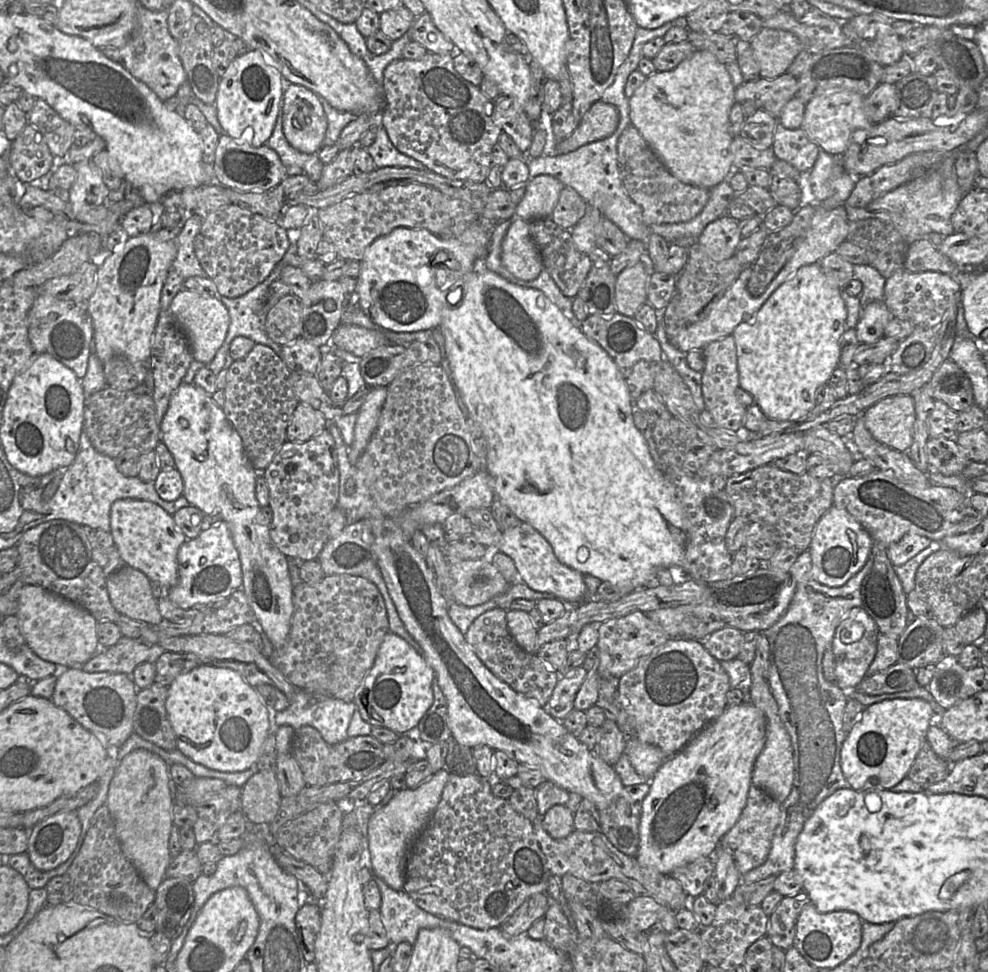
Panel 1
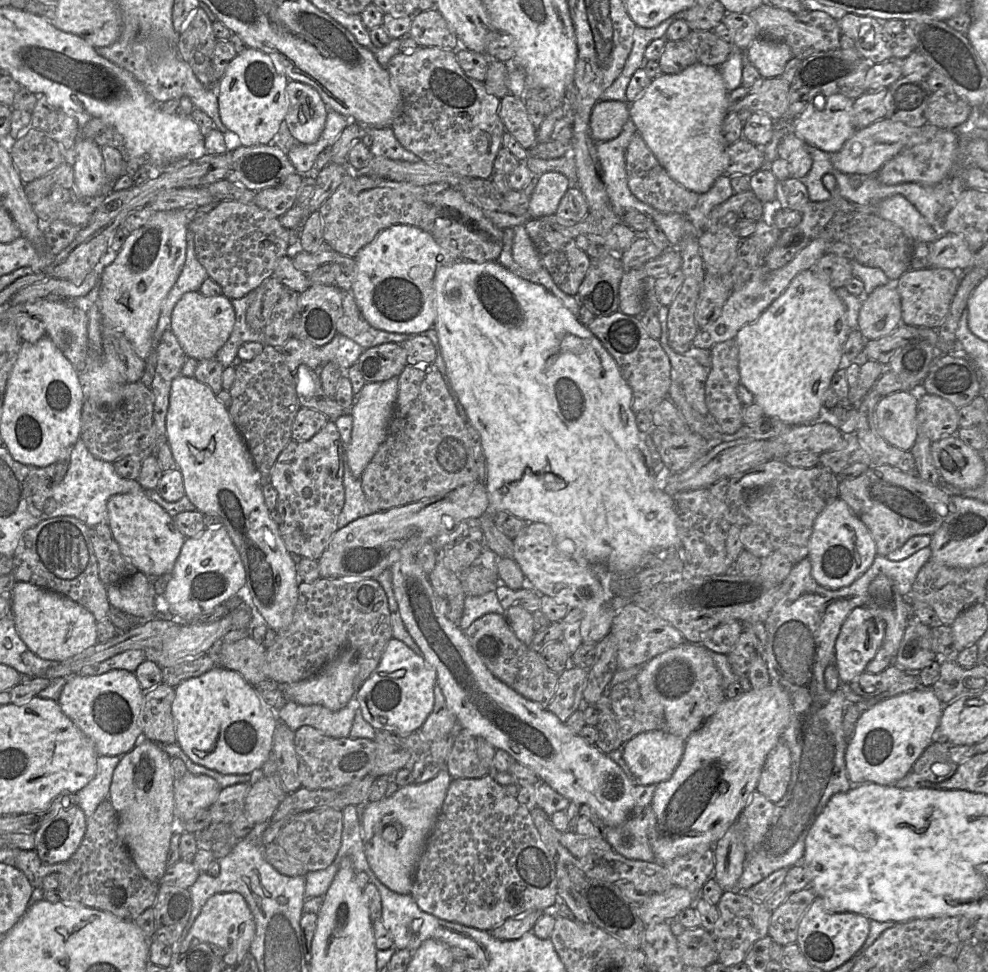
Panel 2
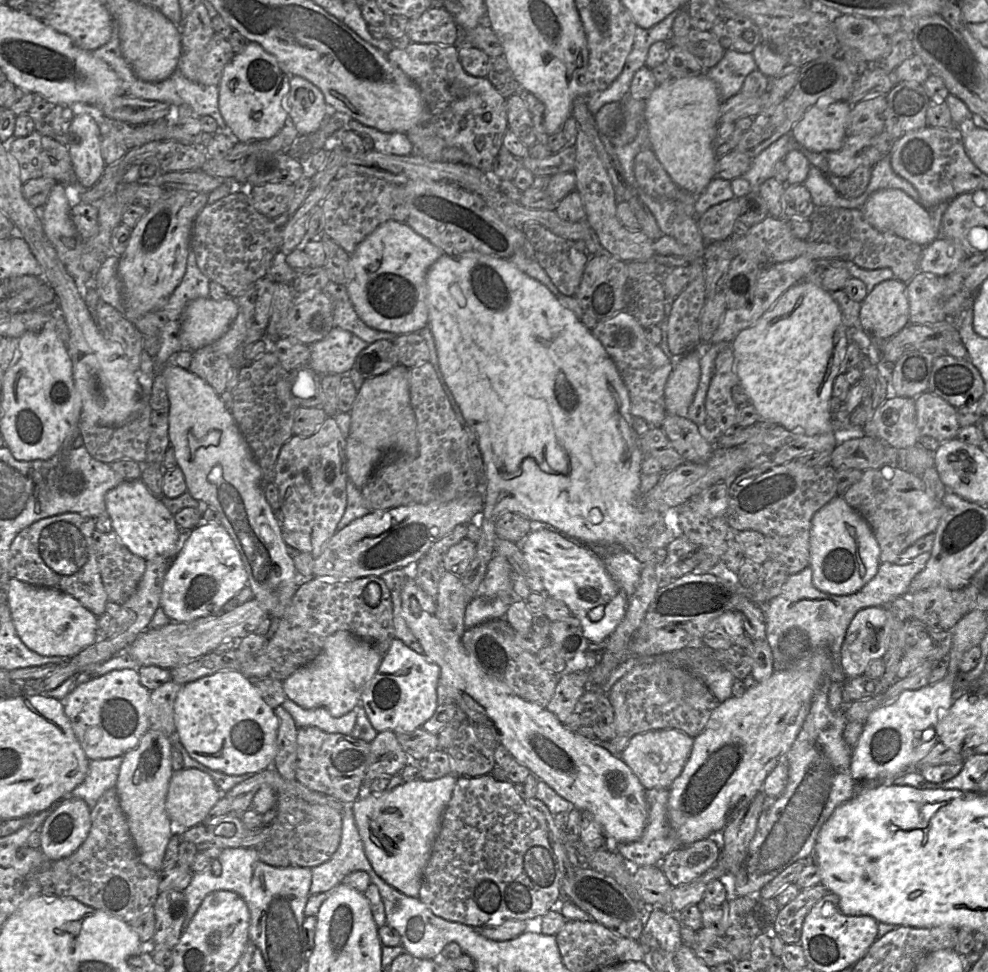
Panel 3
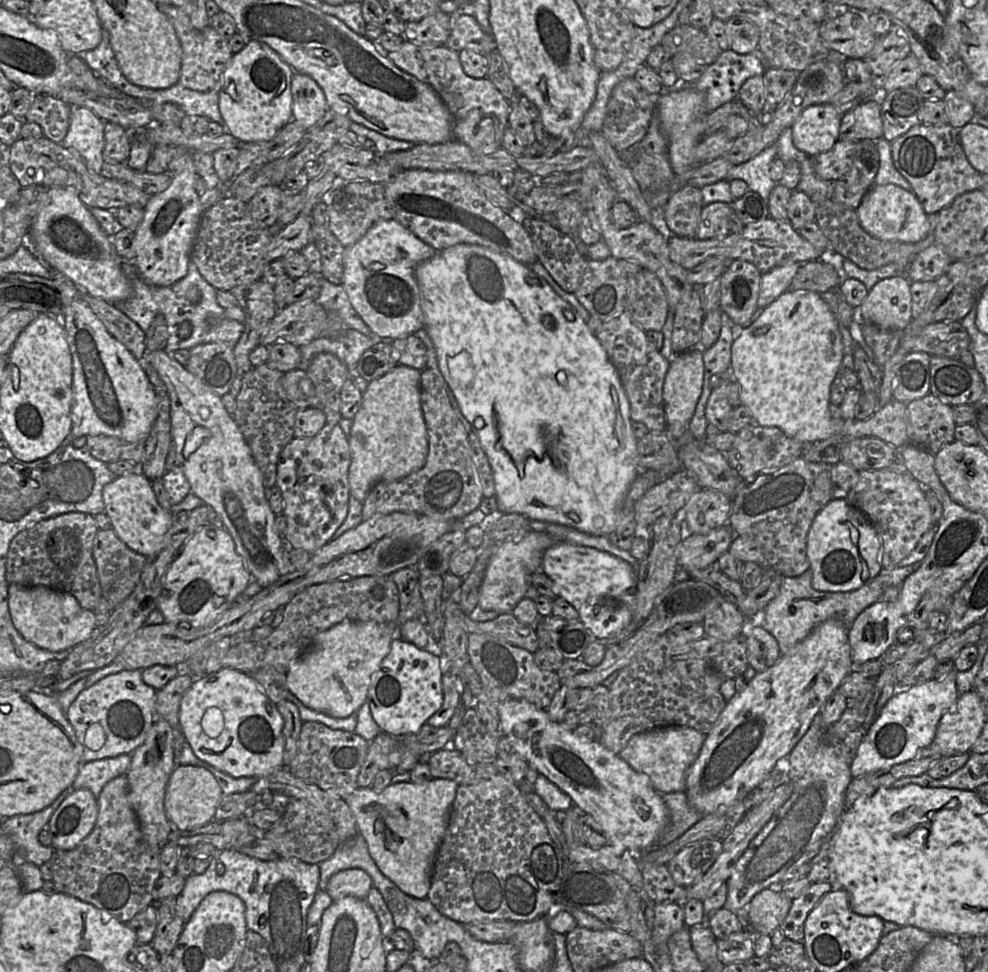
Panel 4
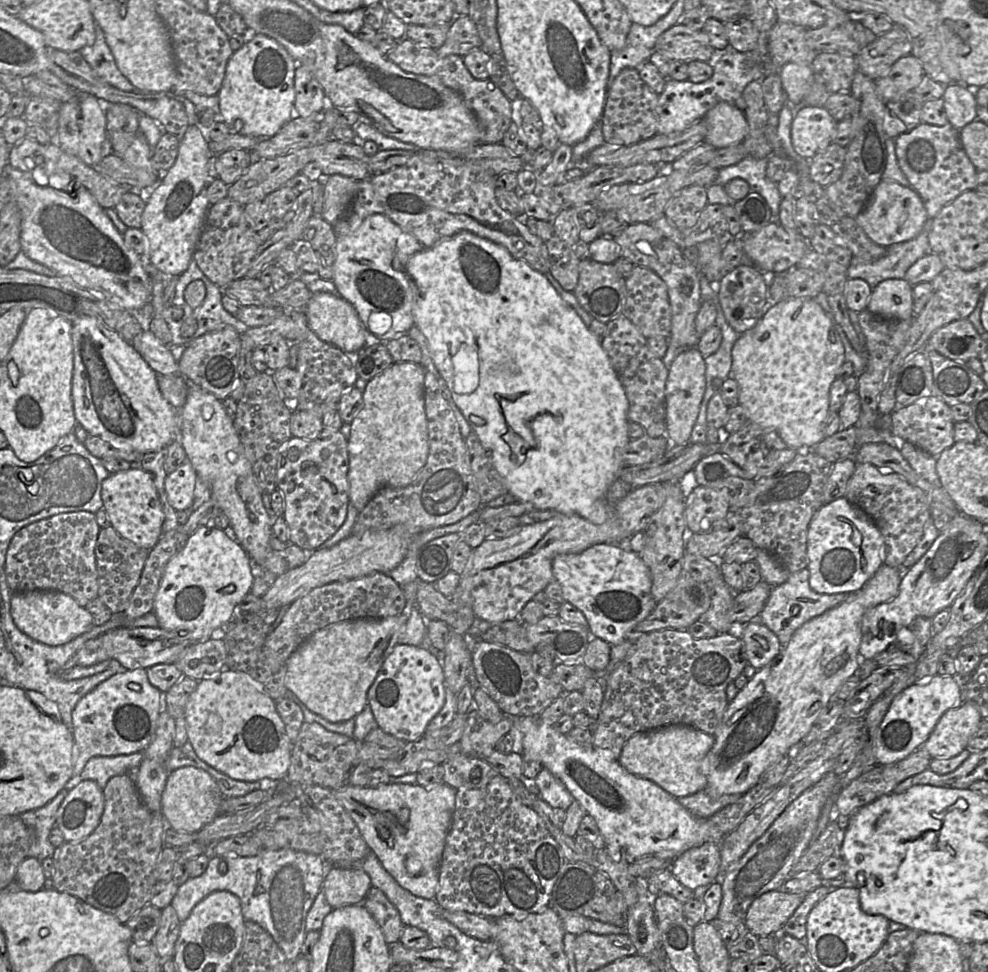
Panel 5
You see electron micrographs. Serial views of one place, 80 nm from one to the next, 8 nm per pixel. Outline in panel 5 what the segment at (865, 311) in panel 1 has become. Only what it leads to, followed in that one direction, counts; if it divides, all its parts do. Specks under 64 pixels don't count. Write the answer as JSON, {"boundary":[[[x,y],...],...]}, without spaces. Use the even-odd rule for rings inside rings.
{"boundary":[[[886,279],[873,288],[867,309],[884,318],[914,317],[912,285],[906,279]]]}

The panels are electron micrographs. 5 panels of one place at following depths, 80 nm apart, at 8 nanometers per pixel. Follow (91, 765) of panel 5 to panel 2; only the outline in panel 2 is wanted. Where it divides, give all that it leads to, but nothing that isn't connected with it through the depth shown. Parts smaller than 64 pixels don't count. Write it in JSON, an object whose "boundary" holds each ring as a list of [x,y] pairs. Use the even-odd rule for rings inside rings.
{"boundary":[[[99,756],[94,778],[75,793],[75,805],[79,806],[89,819],[105,799],[109,799],[113,773],[122,756]]]}

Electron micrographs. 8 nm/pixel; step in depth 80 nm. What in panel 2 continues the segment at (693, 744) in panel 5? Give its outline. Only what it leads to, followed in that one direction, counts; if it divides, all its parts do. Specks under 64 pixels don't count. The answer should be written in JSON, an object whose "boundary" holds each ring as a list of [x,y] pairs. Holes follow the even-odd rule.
{"boundary":[[[664,730],[640,733],[622,746],[623,758],[634,776],[635,785],[657,785],[671,778],[678,766],[686,740]]]}

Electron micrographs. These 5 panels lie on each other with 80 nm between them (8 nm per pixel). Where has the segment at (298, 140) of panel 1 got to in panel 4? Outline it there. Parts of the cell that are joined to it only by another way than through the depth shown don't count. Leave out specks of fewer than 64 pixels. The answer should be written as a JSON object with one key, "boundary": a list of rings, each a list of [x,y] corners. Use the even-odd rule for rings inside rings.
{"boundary":[[[295,72],[291,80],[292,119],[306,130],[325,114],[327,100],[323,90],[309,75]]]}

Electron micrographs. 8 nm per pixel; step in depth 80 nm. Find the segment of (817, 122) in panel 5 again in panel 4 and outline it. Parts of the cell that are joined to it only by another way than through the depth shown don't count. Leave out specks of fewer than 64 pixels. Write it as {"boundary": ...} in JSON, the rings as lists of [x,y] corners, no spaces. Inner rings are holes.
{"boundary":[[[832,103],[806,107],[792,125],[795,147],[811,157],[830,150],[839,140],[841,119]]]}

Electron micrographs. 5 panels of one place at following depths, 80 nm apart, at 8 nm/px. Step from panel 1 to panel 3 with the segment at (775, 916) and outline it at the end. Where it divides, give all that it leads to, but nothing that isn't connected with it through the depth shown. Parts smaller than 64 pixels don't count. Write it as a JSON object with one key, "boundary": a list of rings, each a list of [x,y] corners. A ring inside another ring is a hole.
{"boundary":[[[822,884],[801,889],[792,901],[780,909],[772,926],[772,935],[777,935],[785,944],[800,944],[805,917],[828,892]]]}

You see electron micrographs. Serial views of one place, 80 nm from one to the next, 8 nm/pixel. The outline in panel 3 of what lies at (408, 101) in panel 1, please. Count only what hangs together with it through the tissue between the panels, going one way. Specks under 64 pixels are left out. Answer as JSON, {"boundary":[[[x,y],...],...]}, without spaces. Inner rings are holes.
{"boundary":[[[411,42],[406,48],[404,49],[391,49],[387,54],[388,60],[400,68],[410,79],[411,81],[417,86],[419,89],[422,99],[425,104],[425,122],[420,124],[417,127],[414,127],[410,131],[406,133],[408,139],[410,139],[410,133],[420,135],[431,135],[431,137],[439,137],[441,140],[445,142],[447,146],[455,146],[463,149],[470,157],[470,165],[480,169],[485,173],[490,173],[493,167],[493,162],[495,157],[497,156],[500,148],[502,147],[503,143],[503,136],[508,129],[507,123],[507,112],[506,112],[506,98],[504,98],[490,83],[487,77],[474,77],[469,75],[464,71],[462,65],[458,59],[457,54],[458,48],[456,46],[442,46],[440,44],[435,43],[414,43]]]}

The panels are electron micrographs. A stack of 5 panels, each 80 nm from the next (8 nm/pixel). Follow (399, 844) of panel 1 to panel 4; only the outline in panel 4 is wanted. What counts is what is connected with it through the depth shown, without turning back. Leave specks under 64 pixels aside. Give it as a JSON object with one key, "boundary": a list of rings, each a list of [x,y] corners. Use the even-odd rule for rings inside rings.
{"boundary":[[[436,779],[424,783],[403,782],[388,785],[382,791],[371,787],[357,788],[345,801],[367,842],[369,853],[379,870],[405,894],[427,899],[438,849],[445,835],[458,784],[450,779]]]}

